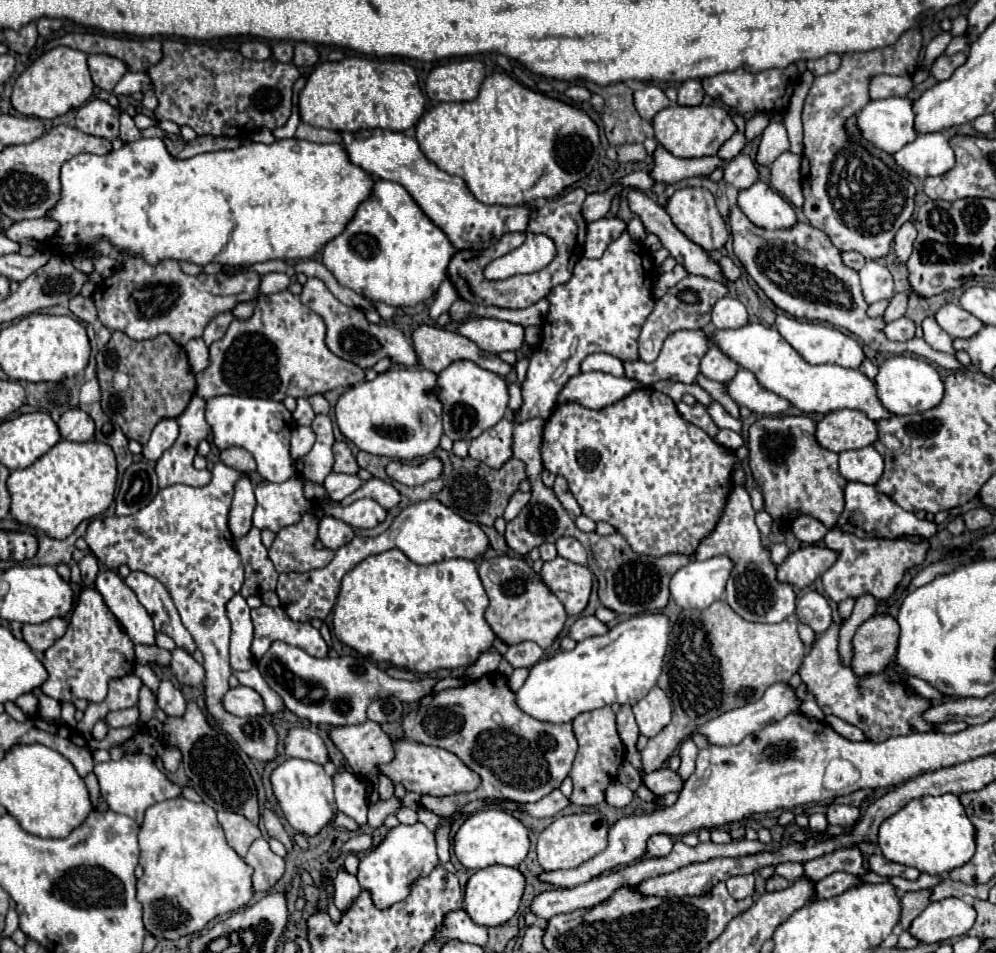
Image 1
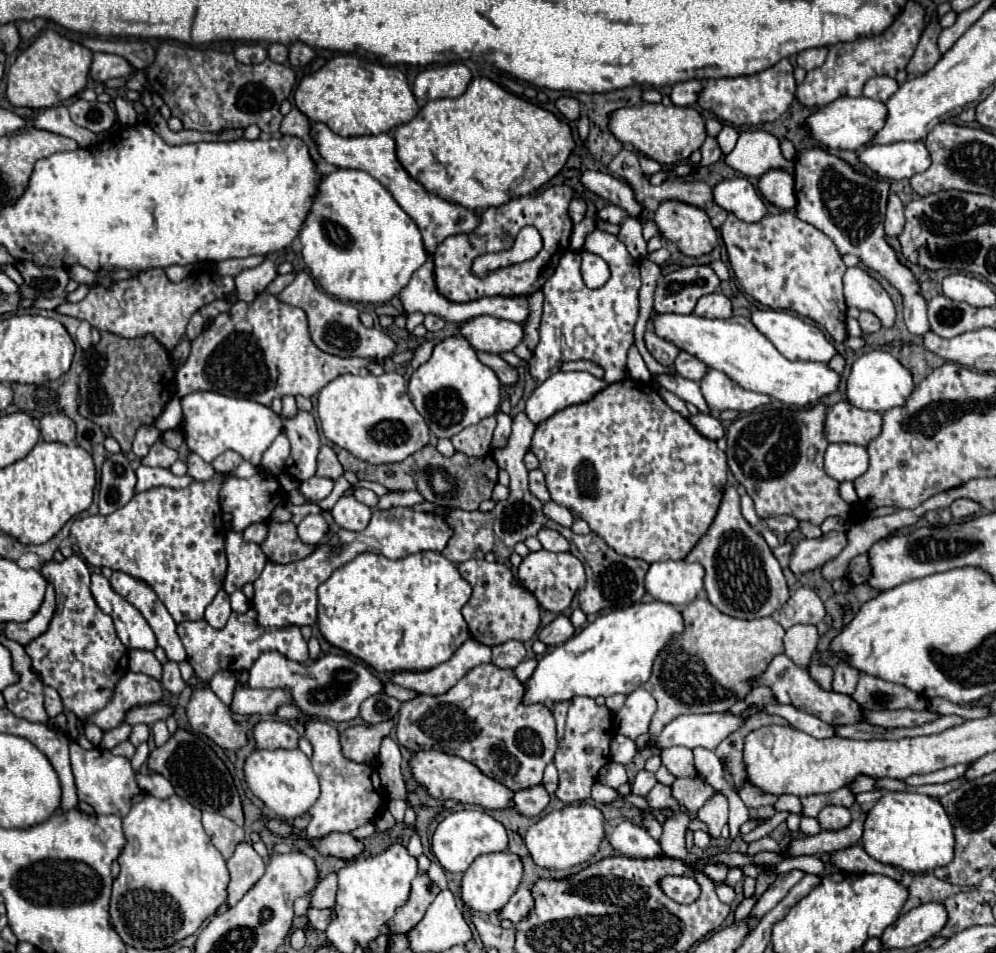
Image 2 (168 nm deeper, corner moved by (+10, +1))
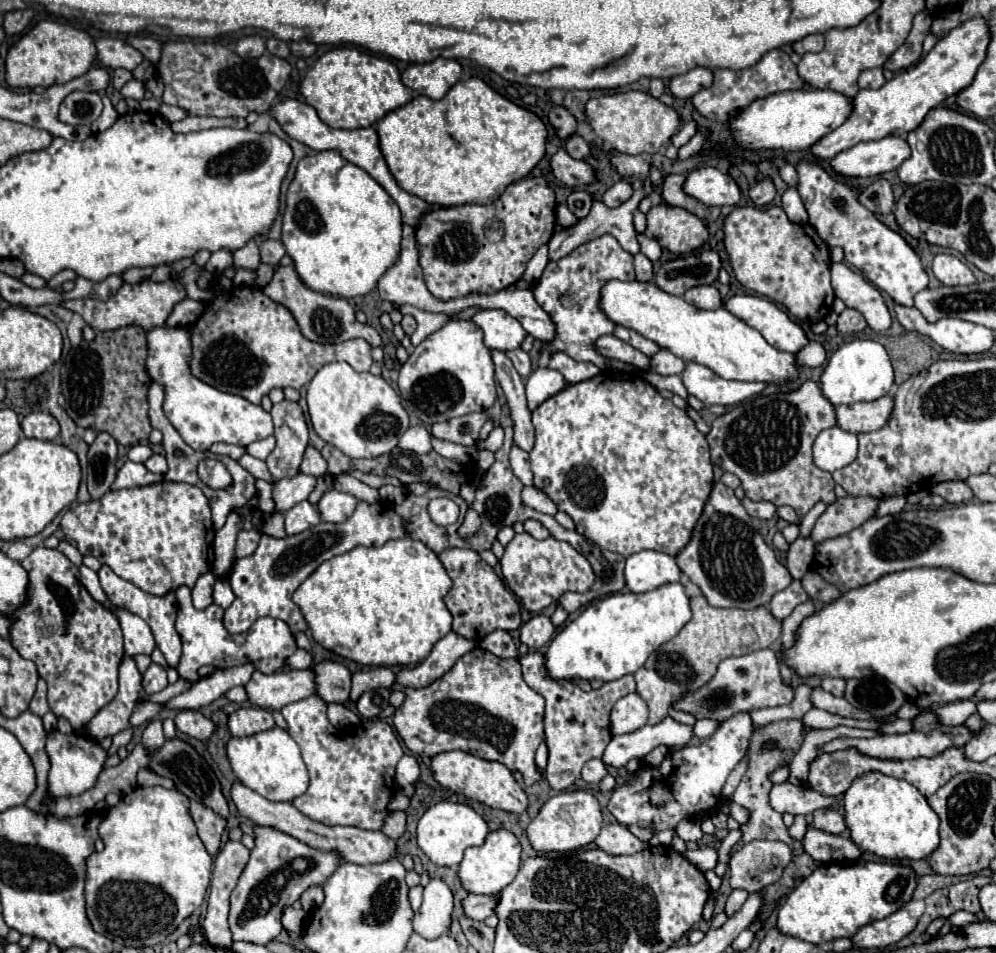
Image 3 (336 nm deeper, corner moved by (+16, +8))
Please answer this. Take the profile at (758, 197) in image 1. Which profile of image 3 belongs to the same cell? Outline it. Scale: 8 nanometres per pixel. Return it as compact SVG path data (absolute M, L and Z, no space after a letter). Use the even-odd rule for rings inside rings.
M702 166L688 172L682 188L688 196L706 206L734 206L740 200L736 182L712 166Z

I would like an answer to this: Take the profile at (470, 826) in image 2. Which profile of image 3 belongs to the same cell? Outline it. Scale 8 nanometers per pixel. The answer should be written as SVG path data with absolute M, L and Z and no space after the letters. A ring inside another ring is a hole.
M438 802L430 806L424 816L418 820L416 840L422 852L438 866L456 866L462 862L462 852L470 846L482 846L484 838L488 834L488 826L476 810L472 810L468 804L456 804L456 802Z

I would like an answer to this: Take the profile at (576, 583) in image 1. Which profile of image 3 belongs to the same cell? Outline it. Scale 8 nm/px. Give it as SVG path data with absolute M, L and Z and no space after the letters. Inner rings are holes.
M522 532L506 544L504 556L500 558L502 576L520 604L528 610L538 614L540 610L554 604L564 592L586 592L594 584L596 576L588 560L576 552L570 544L558 542L554 538L536 540L530 534Z

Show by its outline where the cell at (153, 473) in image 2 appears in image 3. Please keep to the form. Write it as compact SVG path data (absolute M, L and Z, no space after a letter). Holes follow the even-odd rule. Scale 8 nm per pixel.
M126 462L118 474L116 480L112 484L112 490L122 490L122 488L134 488L134 486L148 486L148 484L156 484L160 482L162 476L152 474L146 470L144 464L136 464L136 462Z

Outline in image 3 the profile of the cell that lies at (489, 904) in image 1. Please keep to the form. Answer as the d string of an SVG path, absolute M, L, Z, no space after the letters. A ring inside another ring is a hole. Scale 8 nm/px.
M492 830L486 836L486 842L476 848L468 848L464 852L464 860L460 862L460 882L472 894L496 894L506 888L518 874L520 866L520 842L510 830Z

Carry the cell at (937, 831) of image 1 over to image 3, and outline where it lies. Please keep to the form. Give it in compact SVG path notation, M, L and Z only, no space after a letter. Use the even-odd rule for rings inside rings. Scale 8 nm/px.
M868 772L858 776L844 792L844 820L852 842L866 852L888 860L920 860L938 846L938 816L926 798L906 780Z

